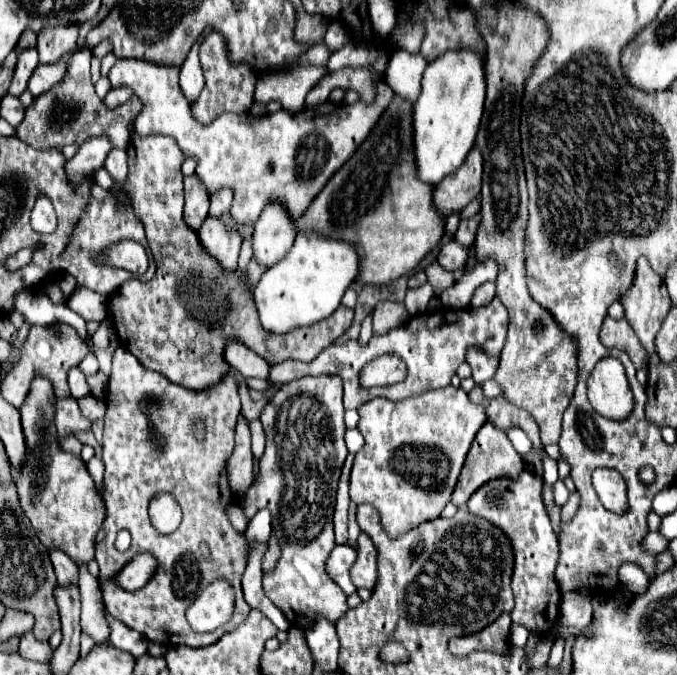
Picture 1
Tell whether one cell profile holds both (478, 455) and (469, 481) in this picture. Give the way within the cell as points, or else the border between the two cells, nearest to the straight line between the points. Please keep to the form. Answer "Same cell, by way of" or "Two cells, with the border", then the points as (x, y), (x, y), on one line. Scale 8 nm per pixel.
Same cell, by way of (477, 470)

